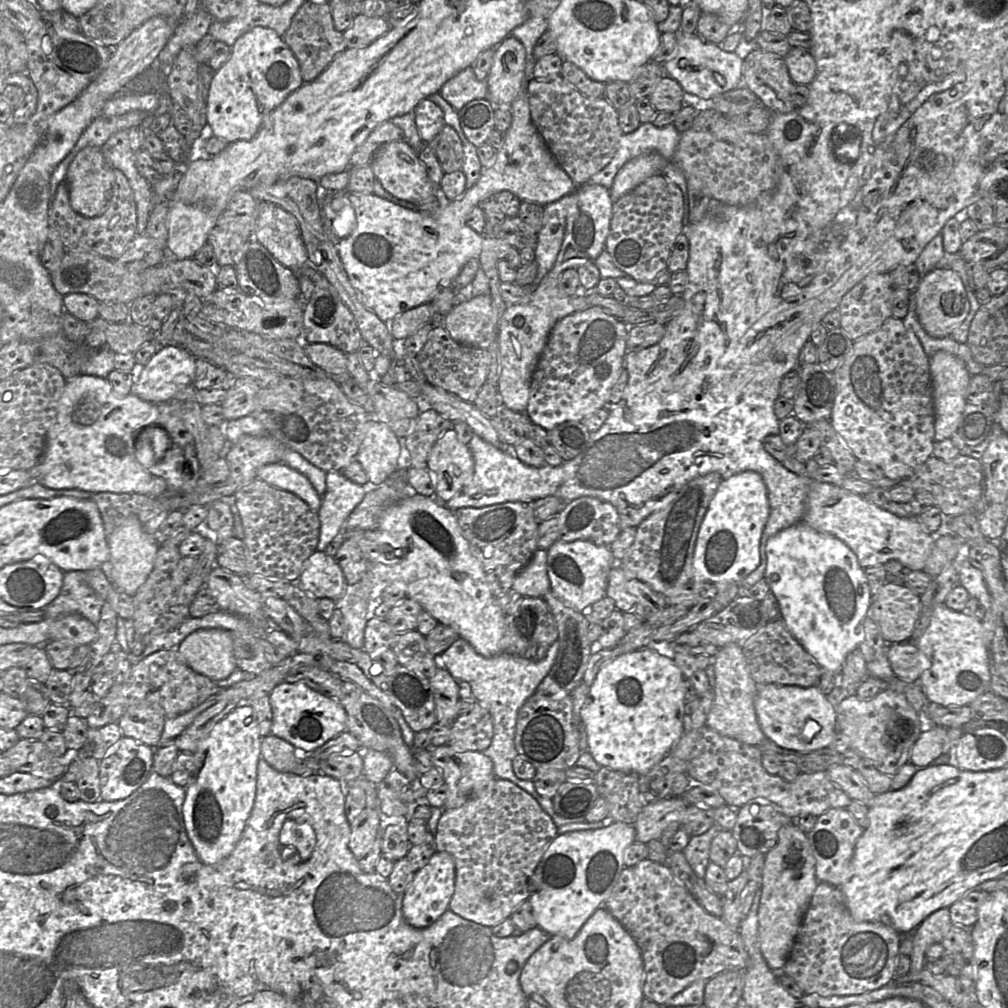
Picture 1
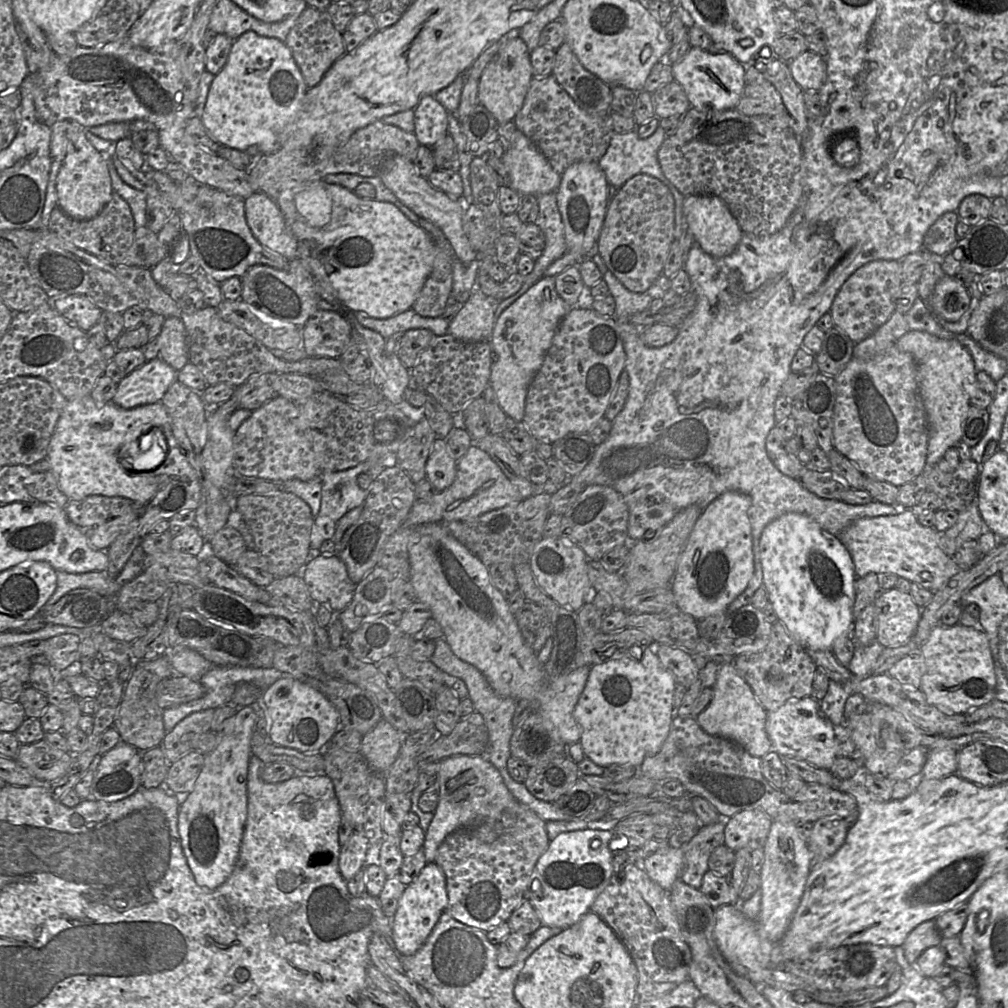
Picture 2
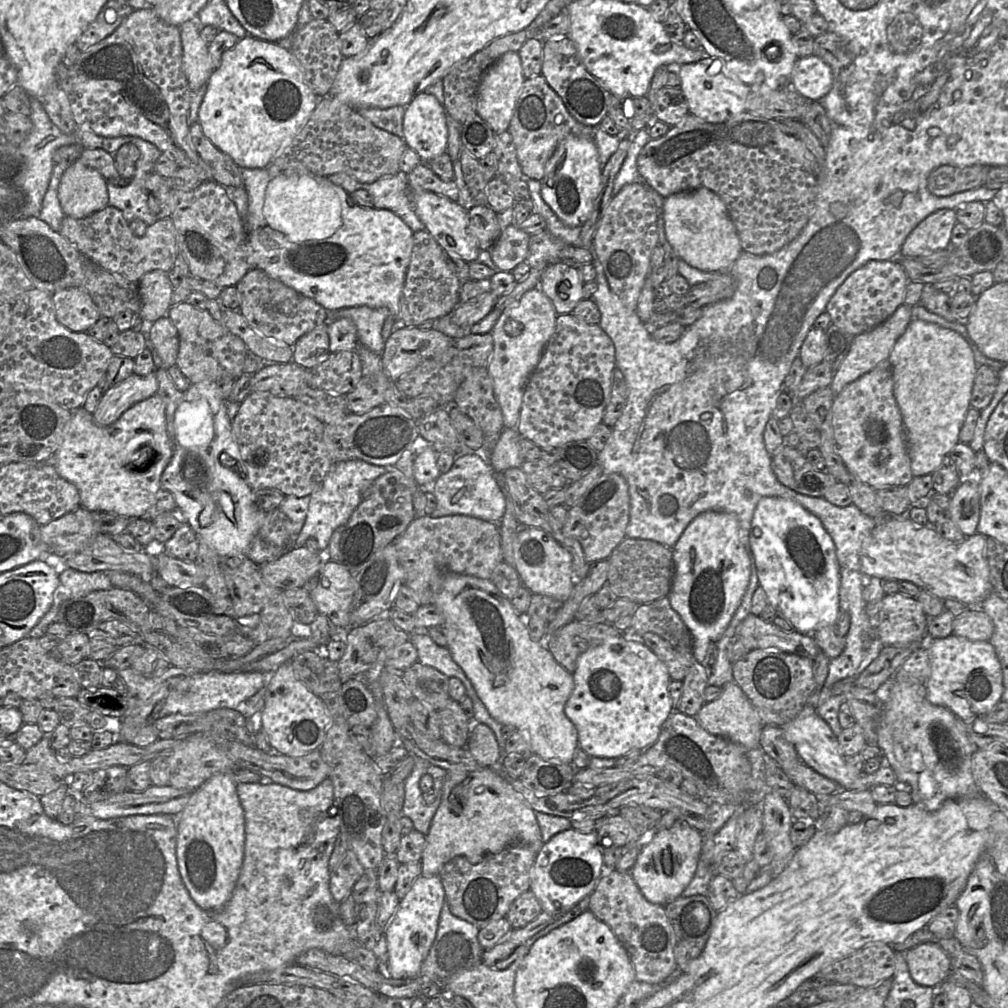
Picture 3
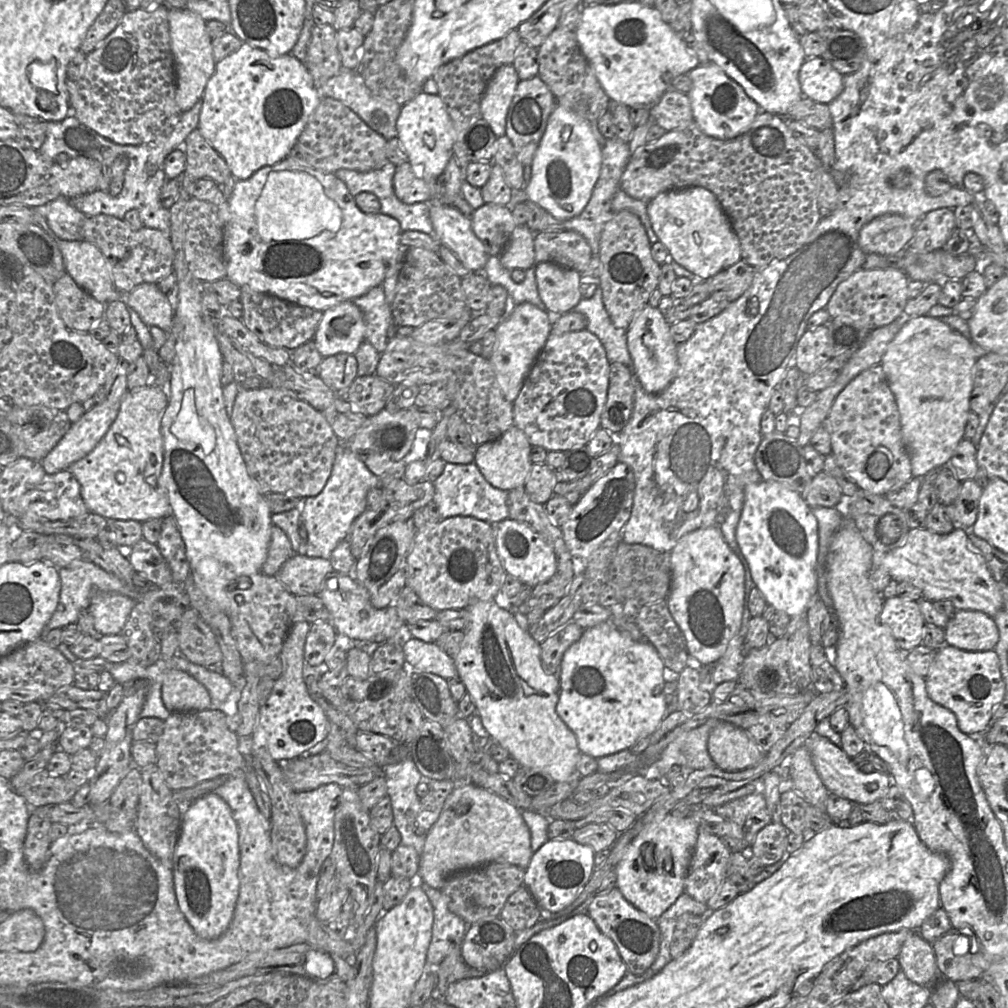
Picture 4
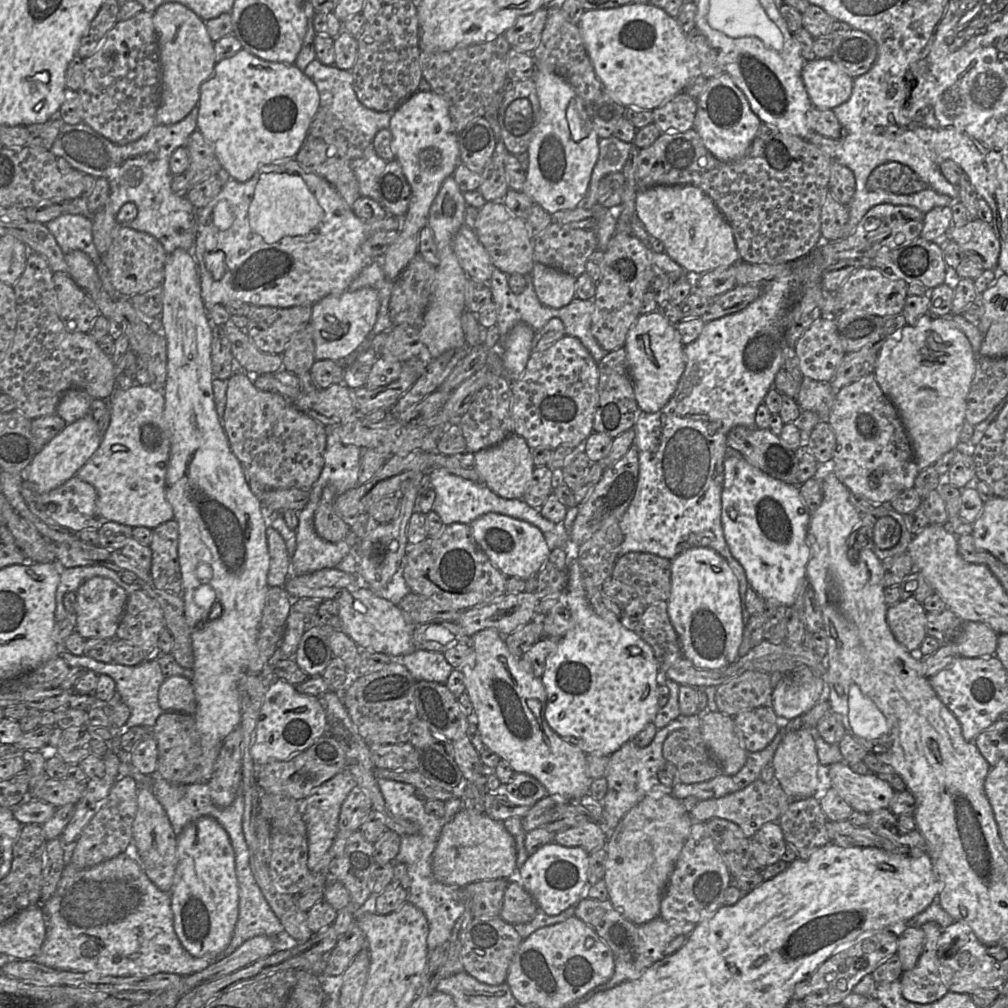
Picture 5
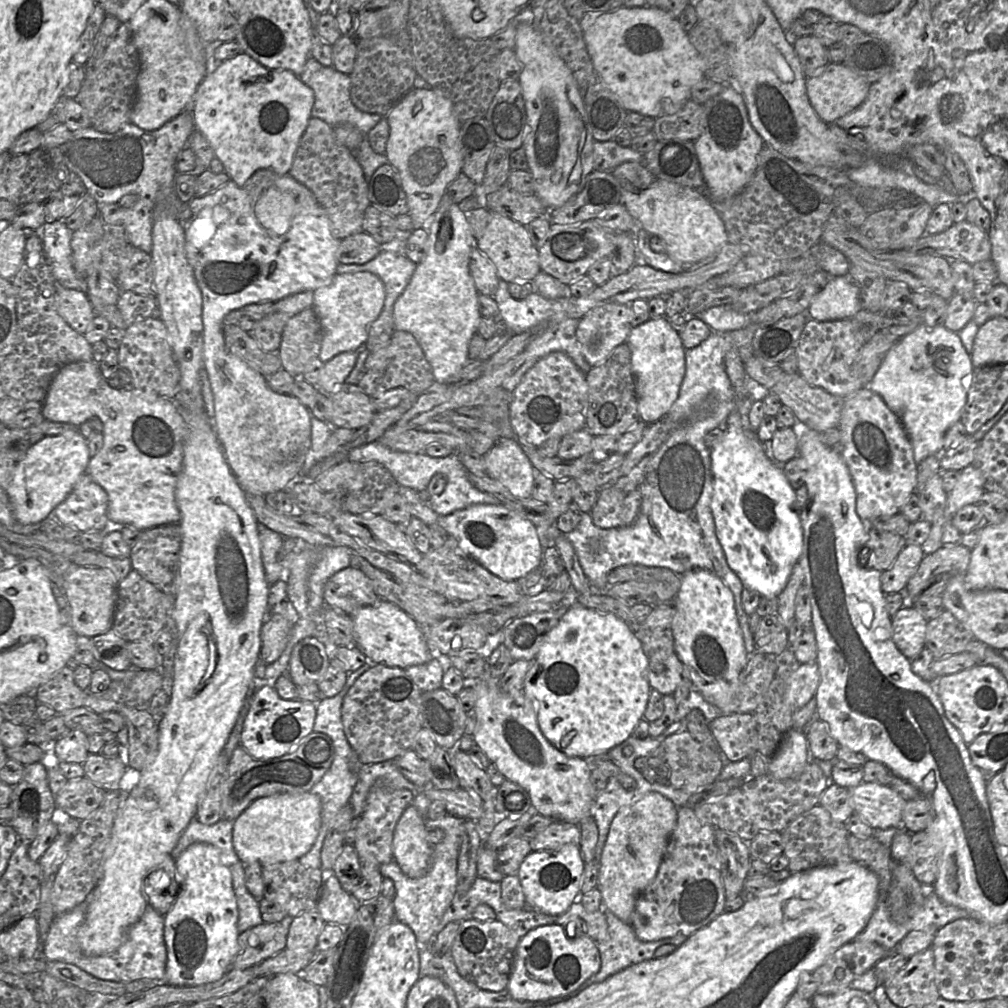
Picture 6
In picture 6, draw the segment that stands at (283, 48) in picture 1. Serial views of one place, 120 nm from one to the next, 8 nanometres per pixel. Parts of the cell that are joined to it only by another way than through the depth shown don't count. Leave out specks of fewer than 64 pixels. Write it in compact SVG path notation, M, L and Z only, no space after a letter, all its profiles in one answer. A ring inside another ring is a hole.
M242 52L231 59L218 62L215 69L208 72L197 89L192 110L195 129L206 137L230 180L243 186L261 169L269 169L279 175L289 173L299 141L312 117L313 104L314 92L299 76L288 70L266 68Z

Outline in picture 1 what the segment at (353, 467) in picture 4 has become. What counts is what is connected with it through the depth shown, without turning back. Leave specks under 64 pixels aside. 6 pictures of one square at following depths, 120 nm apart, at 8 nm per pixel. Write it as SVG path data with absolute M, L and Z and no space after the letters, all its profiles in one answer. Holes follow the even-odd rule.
M341 471L326 473L326 491L317 515L320 522L318 551L324 551L338 535L342 526L368 492L370 483L359 485L346 478Z

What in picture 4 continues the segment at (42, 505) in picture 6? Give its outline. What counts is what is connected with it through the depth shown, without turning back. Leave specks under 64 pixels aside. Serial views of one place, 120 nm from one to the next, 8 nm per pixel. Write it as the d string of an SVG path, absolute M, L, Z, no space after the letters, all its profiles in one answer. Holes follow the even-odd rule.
M106 400L85 412L40 461L44 471L55 474L66 470L90 453L115 421L119 408L120 402Z

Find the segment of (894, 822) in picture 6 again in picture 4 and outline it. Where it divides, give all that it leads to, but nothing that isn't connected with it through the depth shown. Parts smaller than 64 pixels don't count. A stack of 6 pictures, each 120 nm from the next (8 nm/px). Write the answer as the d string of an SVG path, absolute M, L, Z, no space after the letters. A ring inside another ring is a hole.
M816 732L810 735L804 746L809 749L814 766L829 792L835 793L851 803L868 804L878 801L892 783L890 775L876 771L871 774L861 772L841 747Z

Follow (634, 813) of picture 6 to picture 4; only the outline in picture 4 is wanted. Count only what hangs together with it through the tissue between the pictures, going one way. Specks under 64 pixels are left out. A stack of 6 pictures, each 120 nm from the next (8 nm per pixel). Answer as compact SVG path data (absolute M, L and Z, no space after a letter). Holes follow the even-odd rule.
M668 814L661 822L646 826L631 842L616 865L616 887L624 898L652 919L661 916L684 892L692 854L697 842L699 827L693 817L678 818Z

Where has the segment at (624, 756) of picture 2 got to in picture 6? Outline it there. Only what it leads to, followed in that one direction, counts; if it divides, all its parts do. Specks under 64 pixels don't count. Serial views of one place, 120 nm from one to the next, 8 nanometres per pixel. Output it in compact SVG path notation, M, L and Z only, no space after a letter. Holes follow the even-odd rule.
M575 603L550 631L539 652L531 662L530 669L525 678L523 693L533 702L537 714L538 724L545 737L561 752L570 757L587 758L592 755L606 754L615 746L628 739L643 718L647 707L650 684L647 679L649 657L645 654L641 642L631 628L620 618L611 613L600 613L597 610L586 608Z

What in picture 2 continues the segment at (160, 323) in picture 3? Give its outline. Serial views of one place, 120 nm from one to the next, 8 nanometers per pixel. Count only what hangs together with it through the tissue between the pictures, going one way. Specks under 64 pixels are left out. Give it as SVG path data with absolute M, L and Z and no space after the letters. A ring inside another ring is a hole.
M166 317L157 338L159 342L158 357L175 370L181 370L189 362L189 358L186 329L180 317Z

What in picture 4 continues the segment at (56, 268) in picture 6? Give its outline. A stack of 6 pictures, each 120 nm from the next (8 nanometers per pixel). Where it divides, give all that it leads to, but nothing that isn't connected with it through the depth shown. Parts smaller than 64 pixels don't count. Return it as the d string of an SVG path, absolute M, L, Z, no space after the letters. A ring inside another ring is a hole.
M58 197L46 204L43 215L55 239L63 241L82 240L82 225L86 218L65 197Z

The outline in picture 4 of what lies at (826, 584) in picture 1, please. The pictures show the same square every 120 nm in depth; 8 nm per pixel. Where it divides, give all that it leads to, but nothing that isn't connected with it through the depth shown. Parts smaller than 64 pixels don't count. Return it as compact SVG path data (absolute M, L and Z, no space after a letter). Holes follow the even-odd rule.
M775 481L747 485L735 536L767 604L790 617L806 613L818 598L819 534L817 518L802 495Z

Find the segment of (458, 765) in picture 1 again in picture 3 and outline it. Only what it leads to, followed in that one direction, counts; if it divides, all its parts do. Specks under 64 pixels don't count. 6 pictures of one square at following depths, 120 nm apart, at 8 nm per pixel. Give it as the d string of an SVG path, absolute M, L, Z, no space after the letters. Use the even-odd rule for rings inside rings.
M491 767L473 772L448 772L442 789L442 797L437 811L425 835L425 844L421 855L423 876L438 875L445 863L457 856L465 857L476 864L486 855L501 852L512 845L528 847L535 853L542 848L541 830L535 811L527 804L523 796L514 790L511 784Z

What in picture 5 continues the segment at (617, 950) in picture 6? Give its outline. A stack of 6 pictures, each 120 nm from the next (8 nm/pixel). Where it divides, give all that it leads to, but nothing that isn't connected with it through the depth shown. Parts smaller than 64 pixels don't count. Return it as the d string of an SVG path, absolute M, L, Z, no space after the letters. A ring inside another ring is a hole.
M658 917L637 926L637 946L634 946L633 961L615 957L611 979L591 992L604 991L623 982L638 979L647 968L665 957L664 950L669 942L679 935L690 935L697 924L687 921L667 921Z

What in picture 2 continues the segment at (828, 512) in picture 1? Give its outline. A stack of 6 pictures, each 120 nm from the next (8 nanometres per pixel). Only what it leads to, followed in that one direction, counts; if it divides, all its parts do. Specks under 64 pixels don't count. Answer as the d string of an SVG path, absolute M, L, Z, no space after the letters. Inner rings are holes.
M901 508L896 515L856 520L843 531L840 540L852 556L857 578L869 573L893 573L935 593L961 571L940 547L940 536L934 528L922 526L913 509Z

